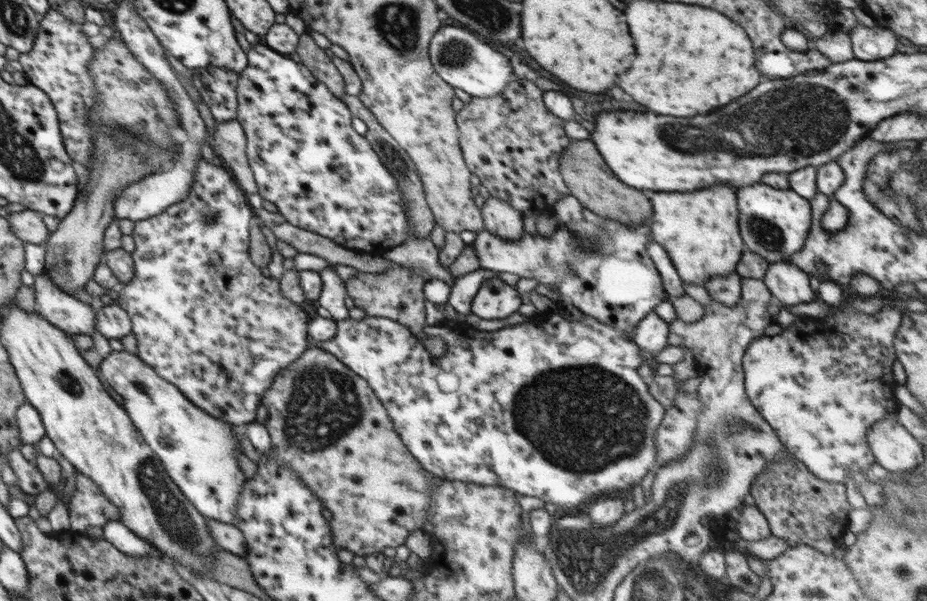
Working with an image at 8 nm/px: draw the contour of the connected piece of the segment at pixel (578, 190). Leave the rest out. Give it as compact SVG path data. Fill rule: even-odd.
M572 139L569 147L563 151L559 160L559 171L563 176L566 188L574 195L584 208L588 208L601 217L611 217L625 226L634 227L644 224L652 216L652 204L644 192L628 188L607 166L592 139ZM586 182L594 182L586 186Z

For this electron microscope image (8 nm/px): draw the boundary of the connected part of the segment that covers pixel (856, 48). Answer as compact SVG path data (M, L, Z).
M878 24L872 28L856 25L849 32L853 54L858 60L880 60L896 55L899 43L894 32Z

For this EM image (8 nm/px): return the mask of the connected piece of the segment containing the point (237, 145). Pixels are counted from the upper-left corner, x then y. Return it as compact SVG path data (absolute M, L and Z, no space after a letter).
M236 120L217 122L215 126L216 153L236 184L247 196L259 193L252 169L245 154L247 138L242 125Z

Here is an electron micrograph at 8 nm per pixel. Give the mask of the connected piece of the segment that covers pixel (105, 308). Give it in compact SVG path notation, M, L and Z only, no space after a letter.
M95 305L94 330L108 340L121 340L132 332L129 314L120 305Z

